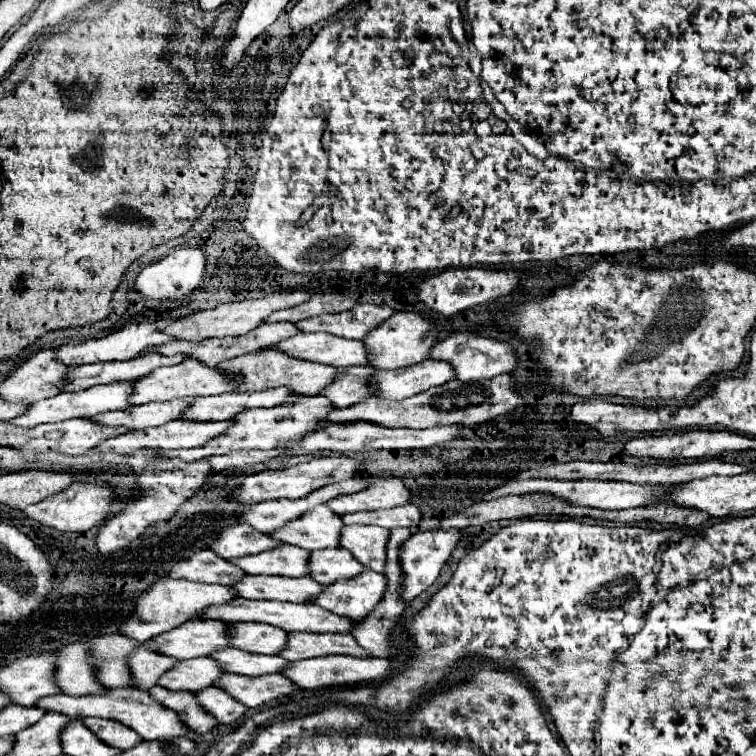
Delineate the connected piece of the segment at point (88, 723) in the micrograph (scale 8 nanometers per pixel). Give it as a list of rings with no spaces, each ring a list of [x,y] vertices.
[[[84,718],[84,726],[88,730],[92,730],[92,734],[98,736],[104,744],[108,744],[112,748],[120,748],[120,750],[128,750],[128,748],[136,746],[136,742],[142,740],[134,730],[128,730],[124,724],[120,724],[116,720]]]

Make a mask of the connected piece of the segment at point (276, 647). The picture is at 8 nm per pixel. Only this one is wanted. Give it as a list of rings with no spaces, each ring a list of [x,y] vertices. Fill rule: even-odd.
[[[260,622],[232,624],[228,628],[228,636],[234,648],[256,654],[278,654],[288,642],[288,634],[284,630]]]

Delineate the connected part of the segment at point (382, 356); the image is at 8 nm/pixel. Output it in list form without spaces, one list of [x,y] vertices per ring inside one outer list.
[[[396,312],[388,320],[384,320],[376,330],[370,330],[368,336],[364,336],[364,348],[368,350],[368,366],[380,368],[380,370],[396,370],[396,368],[406,368],[412,364],[418,364],[428,358],[434,340],[436,340],[436,330],[430,328],[432,322],[428,316],[422,316],[418,312]]]

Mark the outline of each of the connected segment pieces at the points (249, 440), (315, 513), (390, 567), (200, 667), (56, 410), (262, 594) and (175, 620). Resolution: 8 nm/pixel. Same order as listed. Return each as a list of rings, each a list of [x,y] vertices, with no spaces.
[[[300,396],[296,404],[292,406],[276,406],[276,408],[254,408],[254,410],[242,410],[232,418],[230,428],[212,438],[208,444],[194,448],[194,450],[164,450],[160,452],[160,458],[182,458],[186,462],[200,460],[210,454],[230,454],[232,450],[270,450],[276,446],[276,442],[296,442],[304,438],[316,426],[324,414],[330,410],[330,402],[324,396]]]
[[[326,504],[316,506],[296,520],[290,520],[282,528],[268,532],[278,542],[286,542],[292,546],[300,546],[304,550],[324,550],[324,548],[336,548],[340,542],[340,530],[342,522],[338,514],[332,514]]]
[[[394,528],[394,530],[390,530],[390,538],[386,542],[384,576],[386,576],[388,584],[386,584],[384,596],[376,604],[376,608],[364,620],[356,622],[356,626],[350,630],[350,634],[354,636],[358,646],[362,646],[364,650],[368,650],[372,656],[378,656],[378,658],[390,658],[394,654],[394,648],[390,648],[390,632],[392,632],[392,628],[398,626],[398,616],[404,610],[404,602],[400,602],[400,598],[396,598],[396,590],[400,588],[400,562],[396,558],[396,550],[400,548],[400,542],[404,542],[404,538],[408,538],[408,534],[412,534],[408,528]]]
[[[192,658],[176,662],[158,678],[158,686],[174,692],[200,692],[212,686],[218,674],[222,674],[222,670],[212,658]]]
[[[114,382],[114,384],[94,386],[94,388],[76,392],[76,394],[58,394],[48,400],[30,404],[26,408],[26,412],[22,416],[10,420],[10,424],[22,426],[22,428],[34,428],[34,426],[40,426],[46,422],[62,422],[68,418],[90,418],[90,416],[110,412],[110,410],[124,410],[124,408],[128,408],[128,390],[132,390],[132,382]]]
[[[244,576],[232,588],[242,598],[252,600],[280,600],[280,602],[308,602],[324,586],[312,578],[286,578],[286,576]]]
[[[164,578],[164,580],[154,582],[150,588],[142,590],[138,594],[138,602],[136,602],[130,618],[120,624],[120,634],[134,638],[142,644],[148,638],[154,638],[156,634],[162,634],[162,632],[168,632],[168,630],[180,626],[180,622],[194,620],[200,614],[200,610],[206,610],[208,606],[214,606],[214,604],[224,604],[232,598],[236,598],[236,594],[230,586]]]

